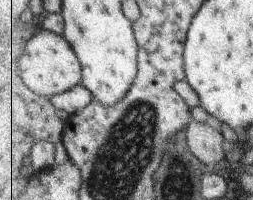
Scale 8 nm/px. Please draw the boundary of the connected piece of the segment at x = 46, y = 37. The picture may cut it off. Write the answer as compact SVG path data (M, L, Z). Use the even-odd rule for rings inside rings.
M39 29L28 41L18 57L21 60L21 79L35 93L45 97L53 97L71 91L82 82L82 65L76 50L64 38L46 29Z

